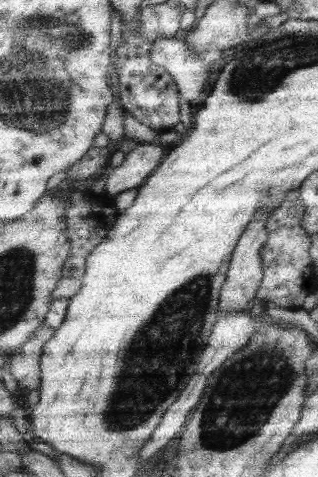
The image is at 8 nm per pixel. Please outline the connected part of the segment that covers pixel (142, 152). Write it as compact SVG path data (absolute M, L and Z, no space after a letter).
M137 144L133 152L125 156L125 162L103 180L107 196L115 198L123 192L141 188L153 176L153 172L163 164L165 154L169 154L169 150L163 146Z

